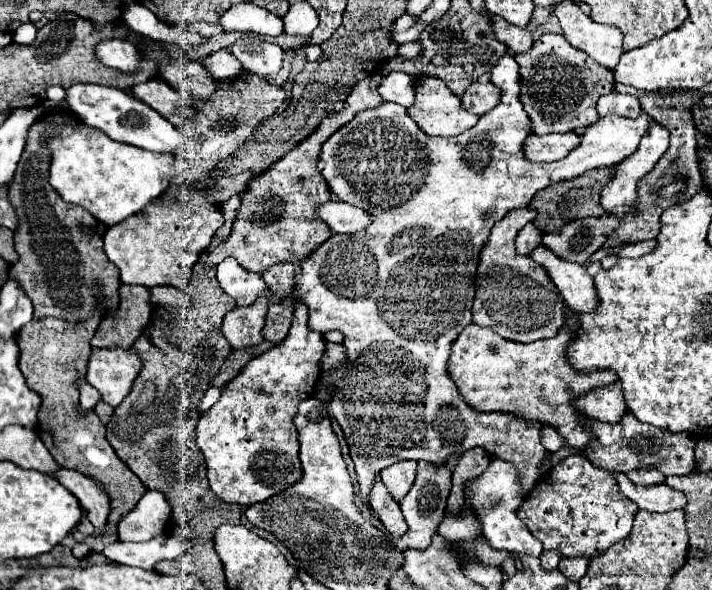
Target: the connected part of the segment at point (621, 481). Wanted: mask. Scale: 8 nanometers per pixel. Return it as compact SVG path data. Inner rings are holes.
M612 473L620 491L636 503L640 509L646 511L674 511L674 509L684 509L684 493L668 487L666 483L662 485L650 485L650 487L638 487L634 485L624 473Z

